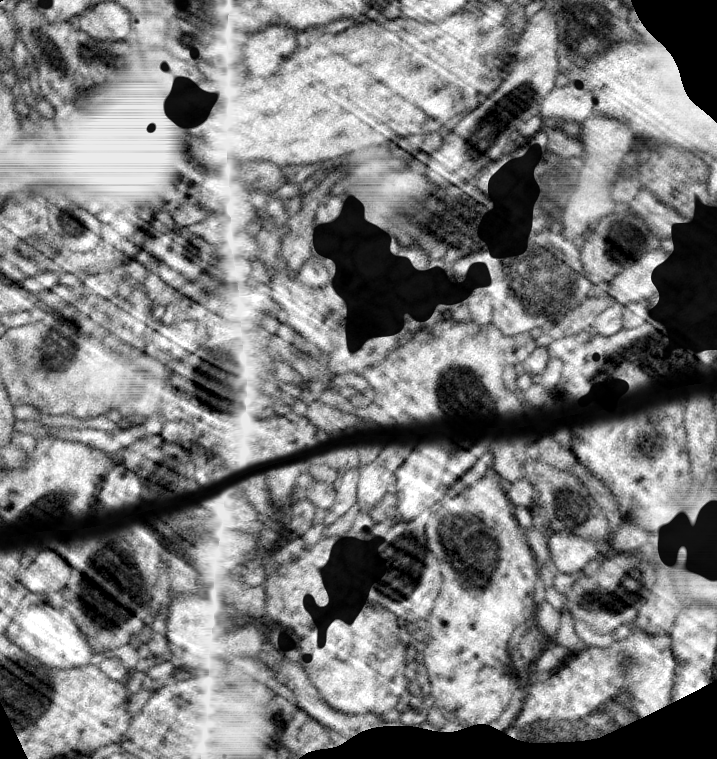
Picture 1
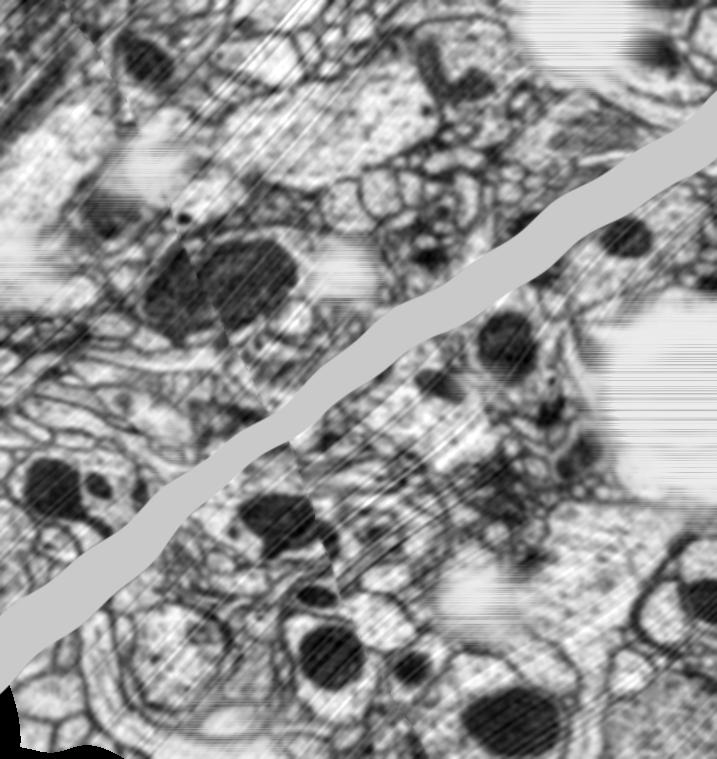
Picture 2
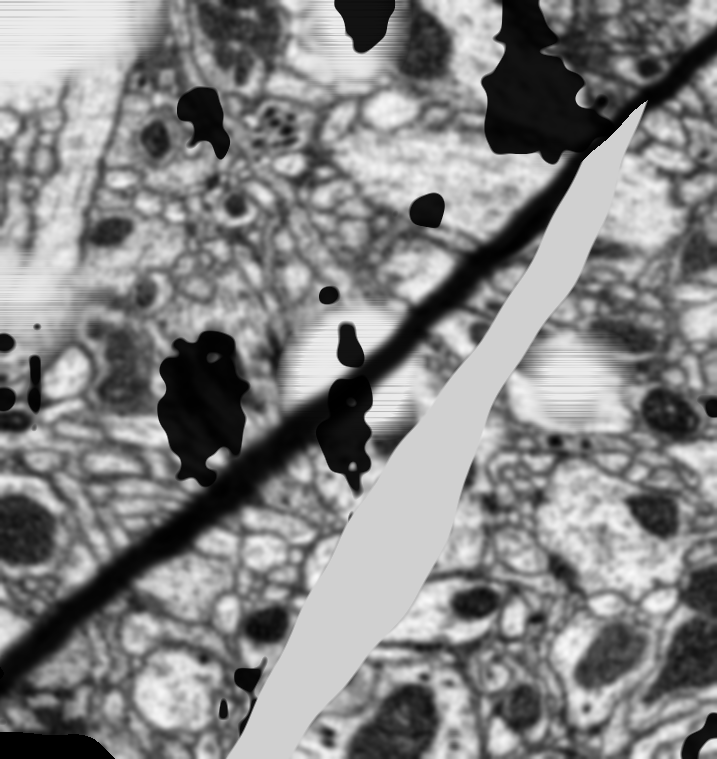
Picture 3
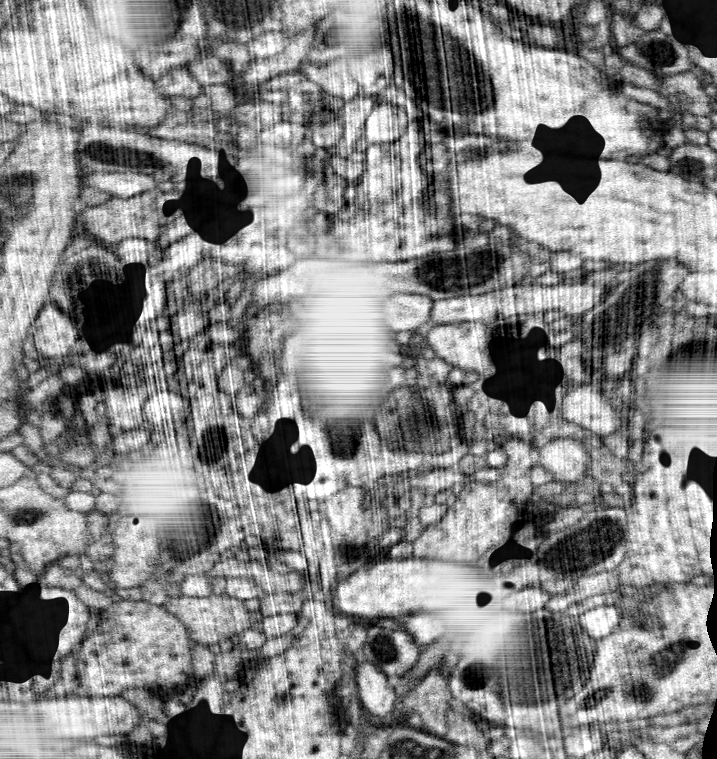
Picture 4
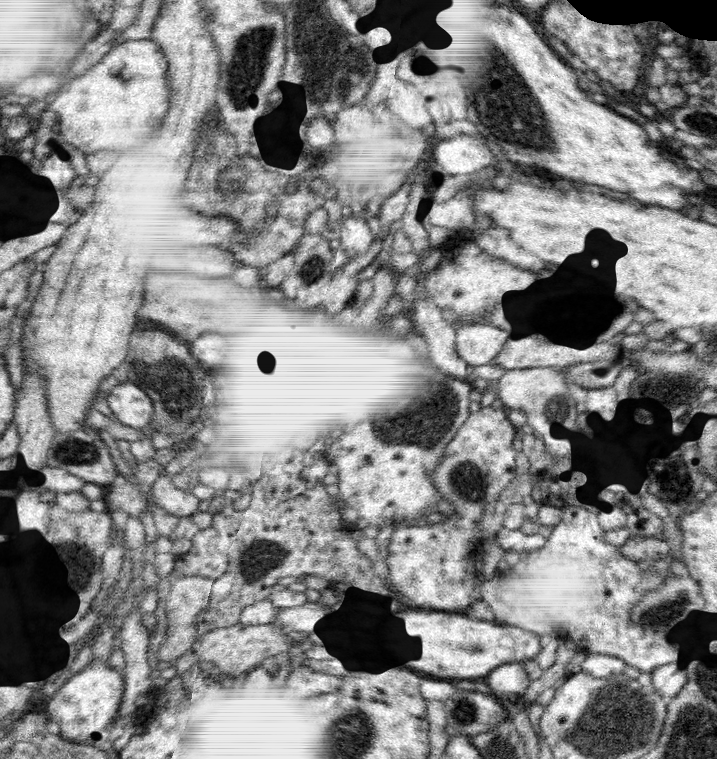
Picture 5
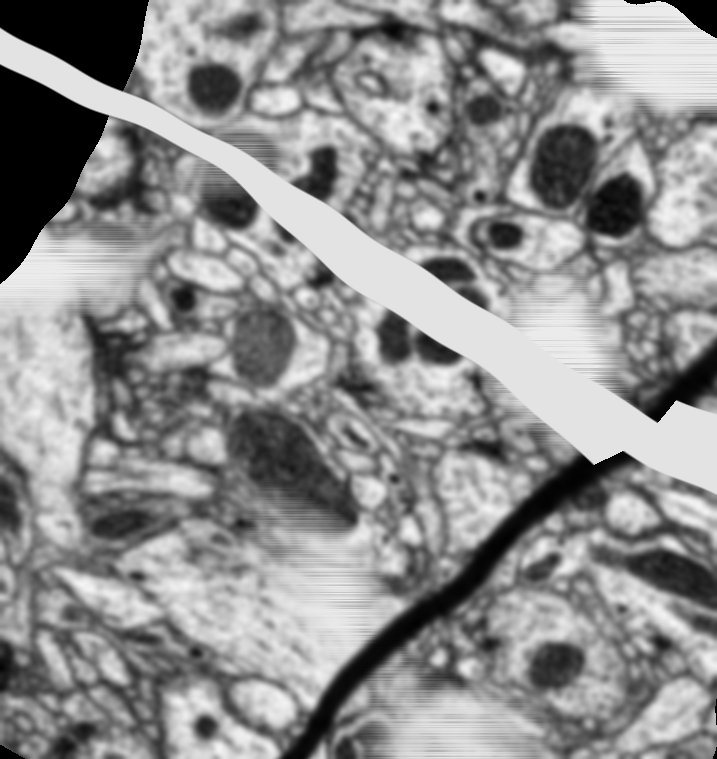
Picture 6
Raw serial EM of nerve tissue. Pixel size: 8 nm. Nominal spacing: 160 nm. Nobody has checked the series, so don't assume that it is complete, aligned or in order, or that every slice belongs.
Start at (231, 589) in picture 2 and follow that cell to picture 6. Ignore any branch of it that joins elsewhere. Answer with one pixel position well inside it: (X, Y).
(463, 221)

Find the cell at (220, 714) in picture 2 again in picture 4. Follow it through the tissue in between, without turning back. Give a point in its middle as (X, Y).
(377, 696)

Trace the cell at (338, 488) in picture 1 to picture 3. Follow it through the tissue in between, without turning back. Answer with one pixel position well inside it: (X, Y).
(211, 540)

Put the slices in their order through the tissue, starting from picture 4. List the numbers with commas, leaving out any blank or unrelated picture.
4, 5, 3, 1, 6, 2

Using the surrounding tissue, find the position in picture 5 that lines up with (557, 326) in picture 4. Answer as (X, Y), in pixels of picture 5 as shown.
(621, 384)

